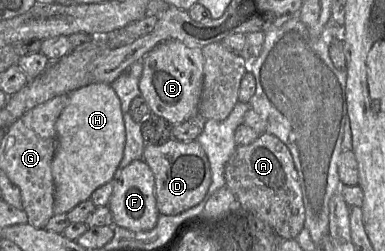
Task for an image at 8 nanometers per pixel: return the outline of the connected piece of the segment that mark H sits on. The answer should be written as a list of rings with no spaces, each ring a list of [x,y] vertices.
[[[92,83],[69,93],[67,105],[55,124],[55,152],[52,176],[55,187],[54,214],[67,214],[79,203],[91,198],[98,187],[111,182],[124,155],[126,131],[121,102],[111,85]]]

